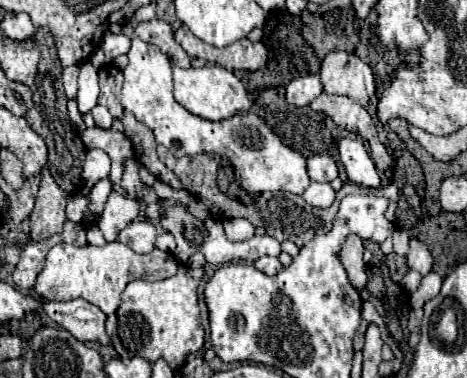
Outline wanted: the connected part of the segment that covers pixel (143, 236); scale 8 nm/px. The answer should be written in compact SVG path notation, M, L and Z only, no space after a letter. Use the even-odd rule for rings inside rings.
M134 219L118 233L118 241L128 245L136 253L150 253L156 241L156 227L150 221Z

